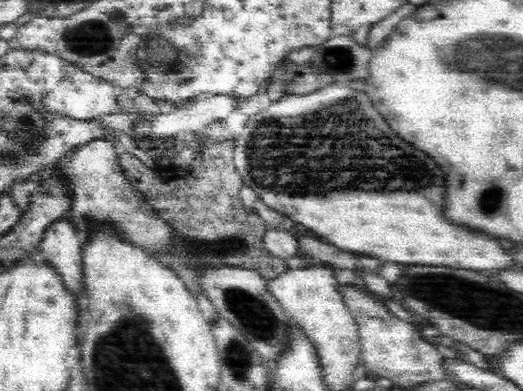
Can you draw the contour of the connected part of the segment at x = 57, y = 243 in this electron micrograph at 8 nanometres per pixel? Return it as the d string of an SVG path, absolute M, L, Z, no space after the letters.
M58 218L45 229L38 247L38 257L57 270L63 286L75 295L83 287L83 242L69 220Z

